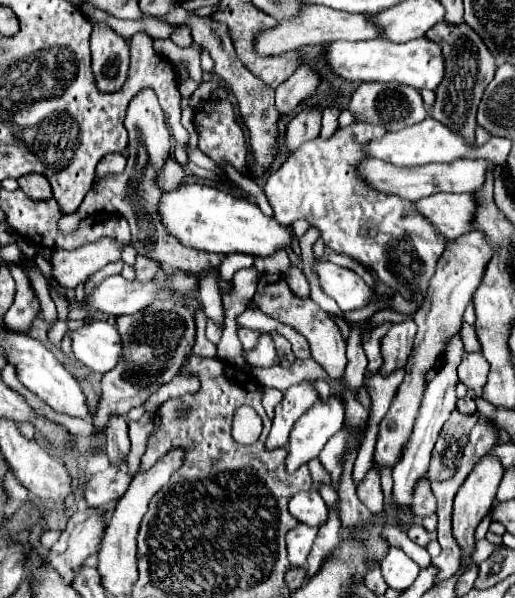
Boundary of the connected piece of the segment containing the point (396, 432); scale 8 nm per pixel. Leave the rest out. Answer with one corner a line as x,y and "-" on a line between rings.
464,233
462,237
450,241
448,249
440,257
436,265
436,273
430,279
426,297
422,307
414,313
414,321
418,325
418,333
414,337
414,349
412,355
404,367
406,375
404,381
400,383
396,397
386,413
386,417
380,421
380,431
378,431
378,441
376,441
376,451
374,451
374,467
392,467
398,463
410,433
414,429
414,421
418,417
418,409
422,405
422,393
426,389
426,373
434,369
436,357
442,355
442,349
446,347
446,341
454,337
460,331
462,325
462,313
466,305
470,303
474,289
478,287
484,267
490,261
492,251
482,233

